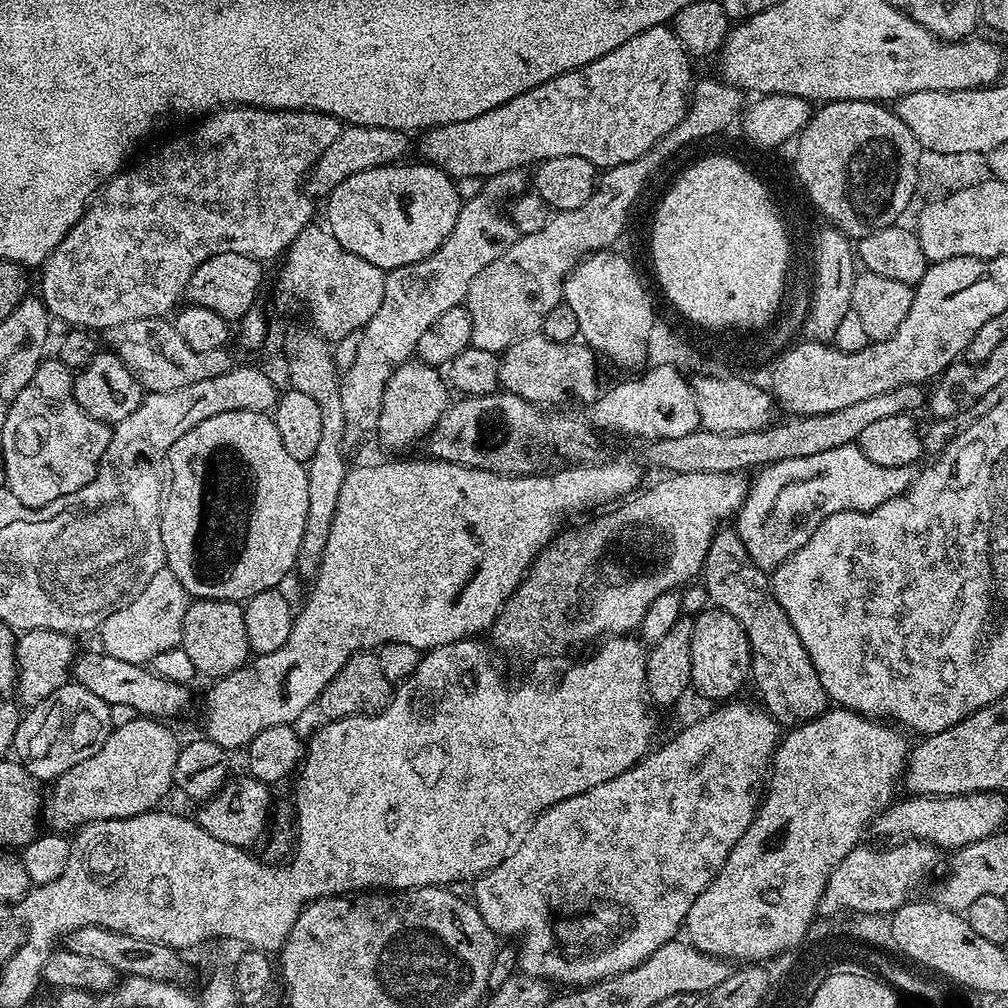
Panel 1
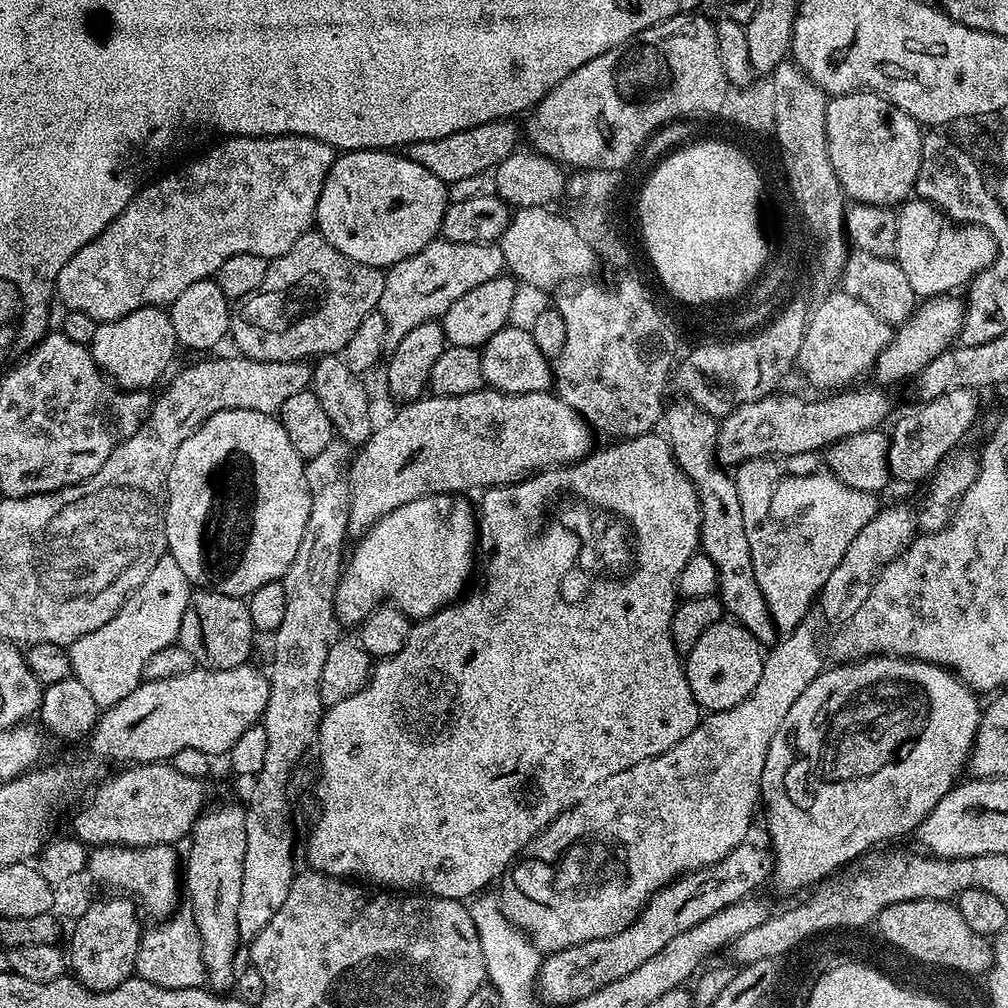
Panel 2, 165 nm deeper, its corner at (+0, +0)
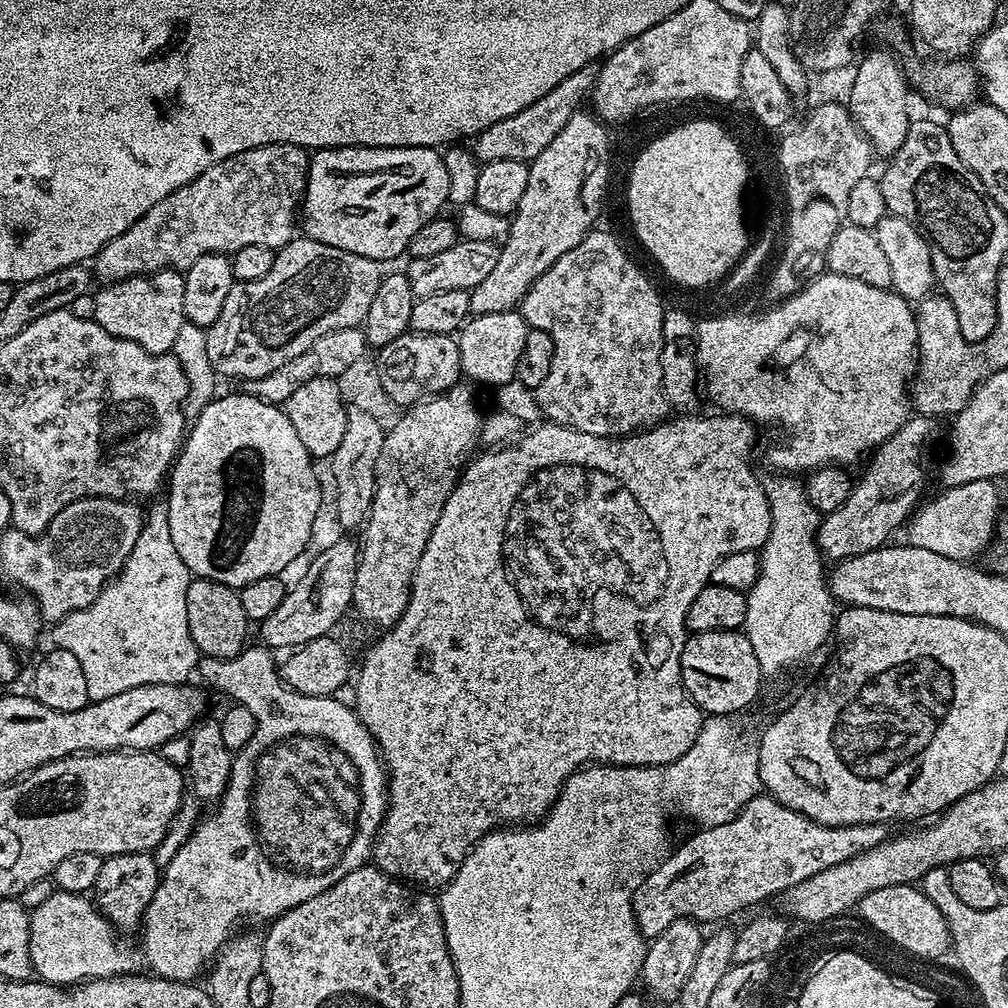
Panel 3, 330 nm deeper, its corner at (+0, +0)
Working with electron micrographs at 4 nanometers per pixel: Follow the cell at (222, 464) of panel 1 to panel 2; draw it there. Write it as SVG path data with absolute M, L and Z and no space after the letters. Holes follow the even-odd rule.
M222 410L193 430L174 454L164 510L168 552L182 566L189 584L247 598L258 586L284 577L290 562L294 562L294 554L298 554L310 518L305 463L298 450L290 446L279 419L266 412Z

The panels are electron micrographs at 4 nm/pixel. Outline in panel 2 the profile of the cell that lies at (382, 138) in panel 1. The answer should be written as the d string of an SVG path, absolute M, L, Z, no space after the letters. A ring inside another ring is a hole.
M512 118L491 120L466 130L458 130L454 134L446 134L442 138L430 138L422 142L407 145L406 155L418 166L426 166L434 178L441 180L446 186L459 182L464 178L474 178L491 173L502 161L517 151L522 132L516 129L517 121Z

